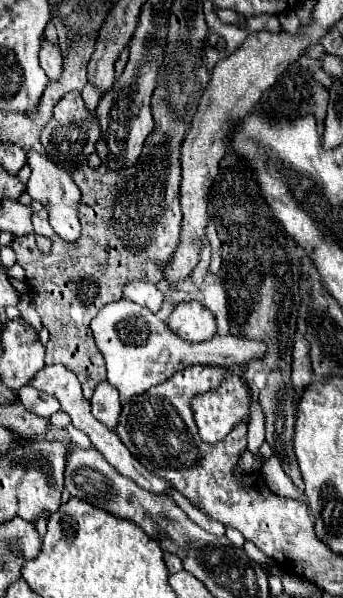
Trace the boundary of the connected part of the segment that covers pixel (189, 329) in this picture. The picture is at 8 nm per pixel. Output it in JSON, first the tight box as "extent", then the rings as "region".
{"extent":[169,302,217,342],"region":[[[179,302],[169,316],[169,328],[189,342],[203,342],[217,334],[217,320],[201,302]]]}

